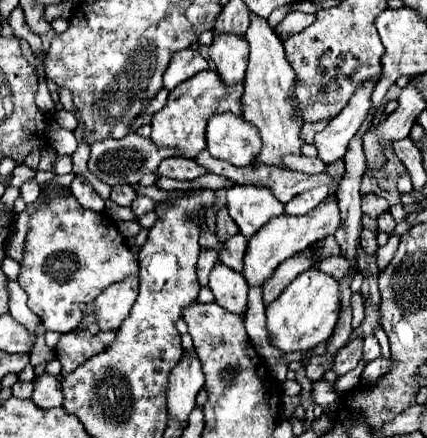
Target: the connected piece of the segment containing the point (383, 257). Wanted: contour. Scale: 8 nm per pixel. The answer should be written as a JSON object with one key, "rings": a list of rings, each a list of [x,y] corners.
{"rings":[[[392,235],[384,247],[378,247],[378,251],[376,251],[378,271],[382,271],[384,265],[388,265],[388,261],[392,261],[392,255],[396,255],[396,249],[398,249],[398,241],[400,241],[400,237]]]}

